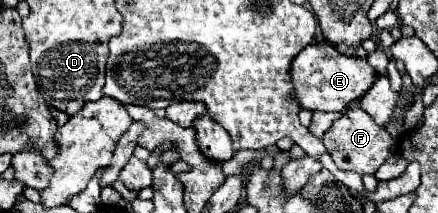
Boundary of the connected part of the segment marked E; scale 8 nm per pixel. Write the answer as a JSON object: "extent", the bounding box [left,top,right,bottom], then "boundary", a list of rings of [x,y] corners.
{"extent":[290,44,376,112],"boundary":[[[310,44],[292,60],[290,78],[294,86],[292,98],[298,102],[300,108],[312,112],[338,112],[344,110],[352,100],[368,92],[368,88],[376,80],[376,72],[366,60],[348,58],[330,44]]]}

